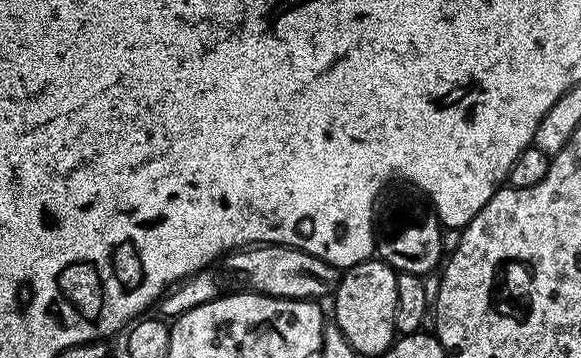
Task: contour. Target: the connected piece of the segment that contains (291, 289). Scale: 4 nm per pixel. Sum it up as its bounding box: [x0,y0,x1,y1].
[221,244,340,300]

